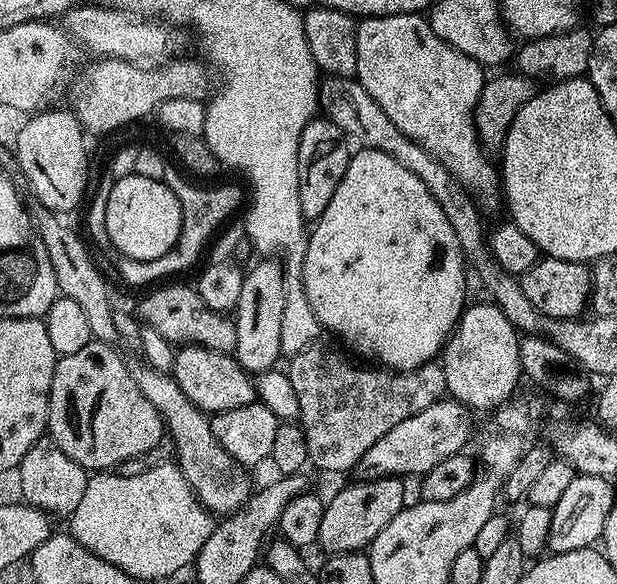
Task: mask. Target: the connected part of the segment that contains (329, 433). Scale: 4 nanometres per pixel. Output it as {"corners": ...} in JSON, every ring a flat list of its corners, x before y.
{"corners":[[312,345,301,353,290,356,286,373,296,390,299,409,299,426,304,432,308,462,327,473,354,470,361,459,390,429,433,405,446,394,445,375,442,366,435,361,419,366,416,371,393,371,381,367,365,369,355,367,339,354]]}

